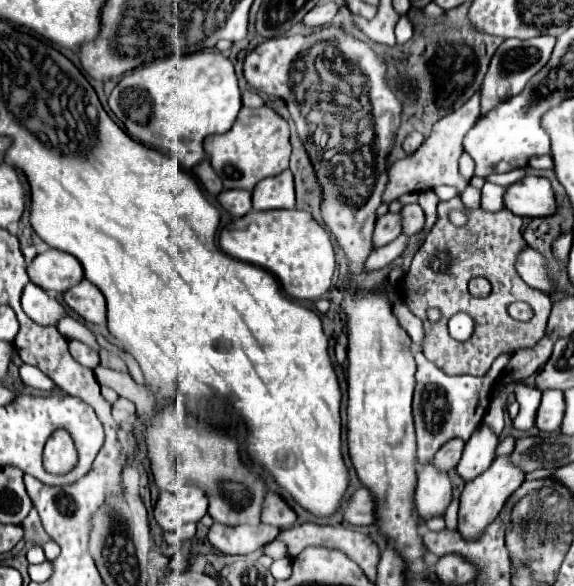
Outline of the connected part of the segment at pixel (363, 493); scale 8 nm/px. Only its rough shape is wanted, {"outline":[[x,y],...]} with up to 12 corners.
{"outline":[[368,488],[354,492],[344,520],[354,526],[376,524],[376,500]]}

